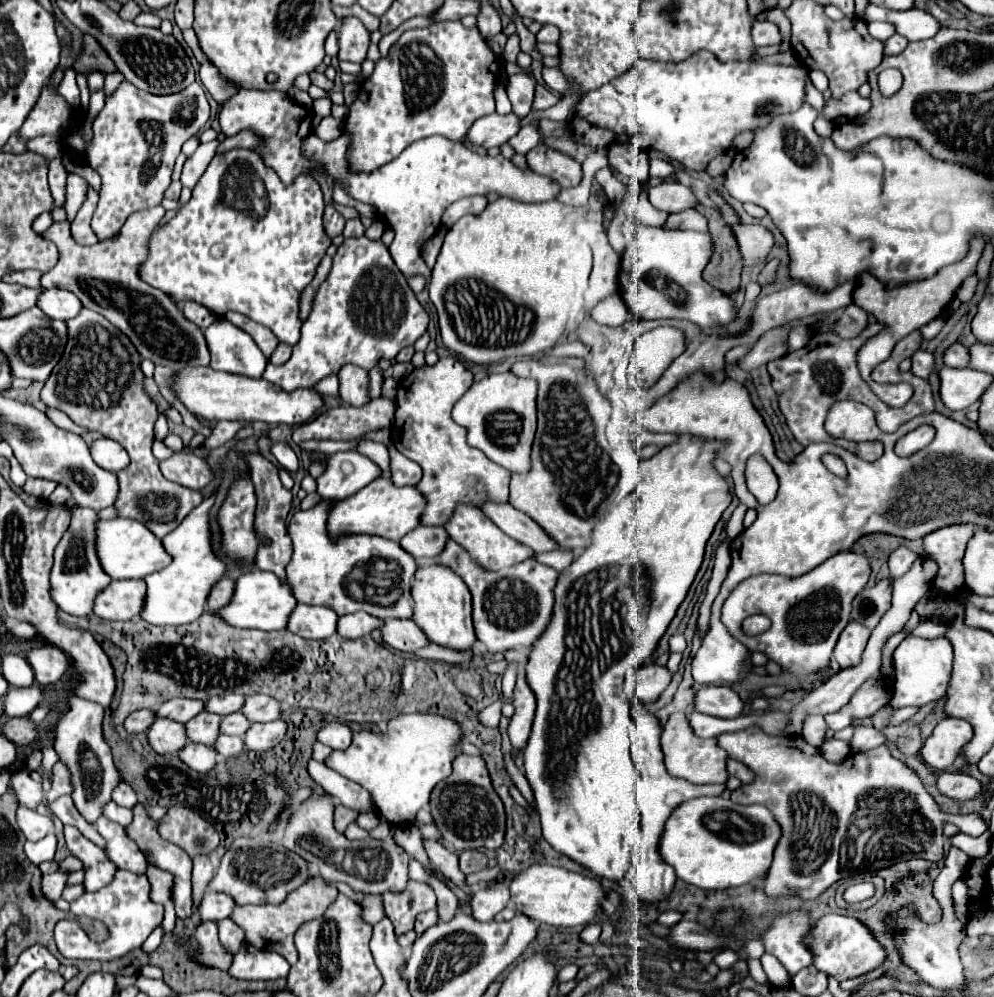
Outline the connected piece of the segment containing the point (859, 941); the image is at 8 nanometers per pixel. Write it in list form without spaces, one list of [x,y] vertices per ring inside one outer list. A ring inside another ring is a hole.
[[[827,914],[819,918],[805,936],[805,944],[811,948],[813,966],[825,974],[835,976],[837,980],[863,976],[881,966],[885,960],[885,950],[879,946],[879,942],[875,942],[871,932],[859,920],[849,916]]]

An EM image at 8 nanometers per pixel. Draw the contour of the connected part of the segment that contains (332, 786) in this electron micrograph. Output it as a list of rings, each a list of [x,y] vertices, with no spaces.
[[[309,760],[307,764],[309,776],[331,796],[335,796],[343,806],[353,808],[357,812],[367,812],[373,808],[373,800],[369,798],[367,790],[361,790],[355,782],[349,782],[349,778],[337,774],[335,770],[327,768],[323,762]]]

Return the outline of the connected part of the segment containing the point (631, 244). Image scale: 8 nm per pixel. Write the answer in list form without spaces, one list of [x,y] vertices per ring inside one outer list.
[[[633,220],[625,222],[627,246],[619,266],[619,294],[635,318],[657,320],[663,316],[689,320],[703,330],[731,322],[733,300],[707,284],[701,276],[713,254],[711,234],[693,230],[663,230]]]

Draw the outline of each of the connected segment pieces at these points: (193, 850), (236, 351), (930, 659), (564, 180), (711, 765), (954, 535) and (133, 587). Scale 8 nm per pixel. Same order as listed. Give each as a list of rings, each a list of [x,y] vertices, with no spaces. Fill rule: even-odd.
[[[175,804],[169,808],[167,816],[161,818],[159,824],[161,836],[181,846],[191,858],[199,854],[211,854],[221,844],[217,830],[185,804]],[[195,838],[203,838],[205,844],[197,846]]]
[[[217,318],[205,330],[205,338],[211,352],[213,370],[261,378],[267,366],[267,358],[247,332],[233,326],[225,318]]]
[[[907,636],[895,650],[895,696],[889,702],[893,710],[905,706],[925,706],[929,702],[941,700],[947,694],[947,684],[951,678],[951,662],[953,662],[953,648],[947,638],[925,640],[917,636]]]
[[[537,144],[533,150],[527,152],[527,164],[537,174],[549,176],[561,184],[561,188],[577,186],[583,178],[581,164],[545,144]]]
[[[681,712],[669,716],[665,730],[661,734],[661,748],[665,754],[667,770],[671,774],[677,774],[677,776],[693,782],[693,784],[725,784],[725,780],[729,778],[729,774],[727,774],[727,758],[729,758],[727,752],[717,746],[717,740],[695,736],[687,716]]]
[[[951,524],[939,528],[923,538],[925,556],[939,564],[939,574],[933,586],[939,592],[957,594],[963,586],[963,554],[969,538],[973,536],[973,524]]]
[[[113,580],[107,590],[97,596],[93,612],[105,620],[139,618],[145,606],[147,586],[143,580]]]

